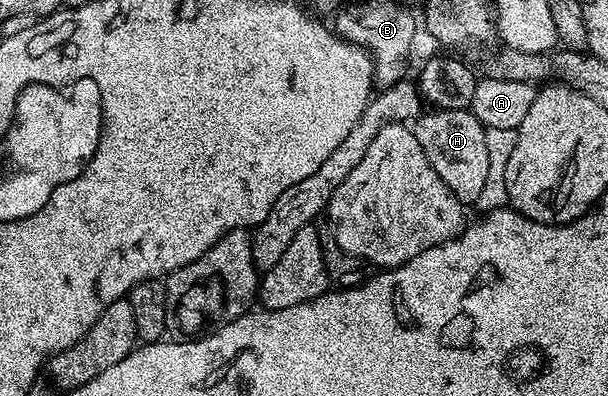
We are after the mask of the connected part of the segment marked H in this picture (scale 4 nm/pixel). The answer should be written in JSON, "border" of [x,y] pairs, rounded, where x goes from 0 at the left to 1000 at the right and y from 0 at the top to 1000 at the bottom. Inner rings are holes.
{"border":[[[771,275],[717,278],[696,283],[679,301],[678,326],[684,354],[691,354],[691,374],[697,374],[697,394],[704,394],[704,414],[717,424],[724,455],[737,465],[743,495],[762,515],[785,513],[796,455],[803,455],[803,364],[796,364],[799,321],[783,303]]]}

